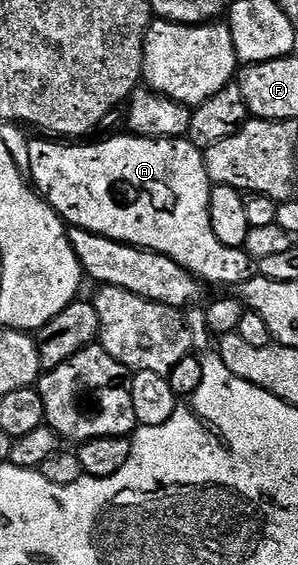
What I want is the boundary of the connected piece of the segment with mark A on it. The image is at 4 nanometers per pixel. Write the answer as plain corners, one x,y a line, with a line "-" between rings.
126,134
127,136
115,136
112,140
103,140
100,144
83,144
87,142
79,142
76,148
66,148
66,143
51,142
55,144
46,144
43,140
30,141
31,149
29,150
29,169
30,179
33,181
34,187
40,196
44,197
48,204
63,217
68,225
78,226
87,232
95,233
97,236
106,236
110,240
116,240
123,245
130,245
133,248
150,250
158,253
160,256
167,256
171,260
175,260
186,272
190,272
194,277
198,277
200,281
211,284
236,284
242,286
252,279
253,261
247,255
243,248
230,248
225,246
217,238
217,234
211,225
211,193
213,185
211,179
207,176
207,166
205,156
200,149
196,148
187,138
144,138
134,134

